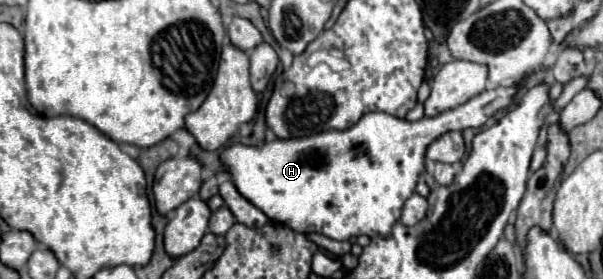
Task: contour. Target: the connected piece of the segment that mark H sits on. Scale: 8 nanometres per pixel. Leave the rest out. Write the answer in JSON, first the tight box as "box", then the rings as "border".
{"box":[221,85,515,241],"border":[[[515,85],[487,89],[455,109],[449,109],[437,117],[423,117],[415,123],[407,119],[397,119],[387,113],[367,113],[345,131],[323,131],[303,139],[287,141],[275,139],[257,147],[237,143],[221,153],[221,161],[227,165],[237,191],[275,223],[283,223],[303,233],[321,233],[337,241],[345,241],[359,235],[387,237],[393,223],[401,217],[401,207],[405,199],[415,191],[417,179],[425,171],[423,161],[427,145],[447,131],[481,127],[491,115],[511,103],[513,93]]]}

